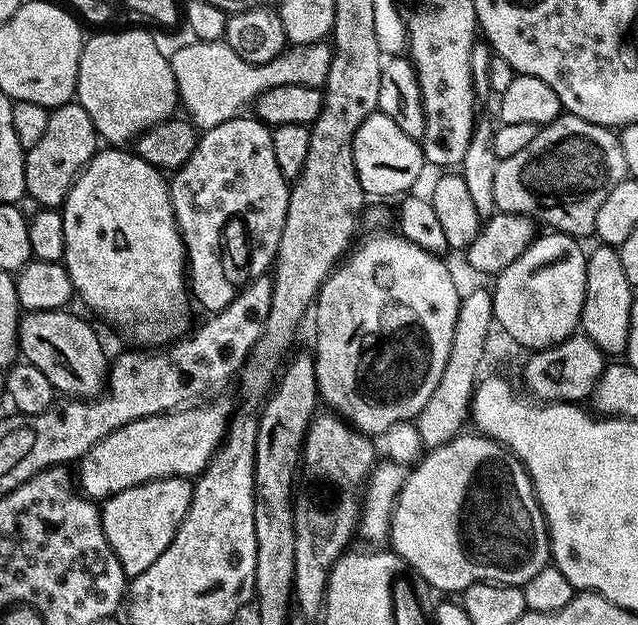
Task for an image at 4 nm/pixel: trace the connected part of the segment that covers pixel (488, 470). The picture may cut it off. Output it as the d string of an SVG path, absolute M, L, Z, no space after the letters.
M461 433L451 444L427 453L413 467L414 475L403 488L401 485L397 493L394 515L390 521L388 542L394 545L391 546L393 553L405 565L407 562L428 585L447 590L450 596L479 584L521 588L528 584L528 580L532 580L532 576L536 576L536 572L544 569L552 558L550 531L546 528L542 509L538 507L534 483L526 467L501 449L489 450L486 447L487 439L474 434Z

